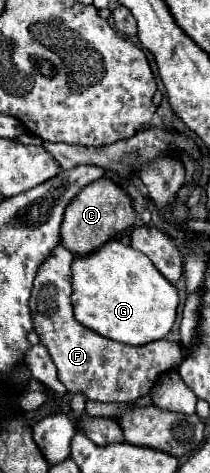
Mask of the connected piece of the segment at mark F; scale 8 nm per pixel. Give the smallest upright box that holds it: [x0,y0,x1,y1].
[29,244,183,402]

